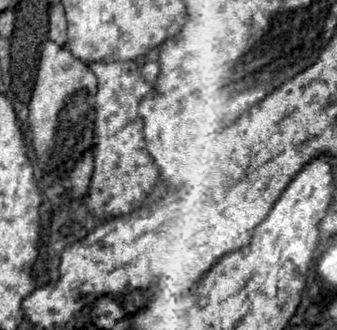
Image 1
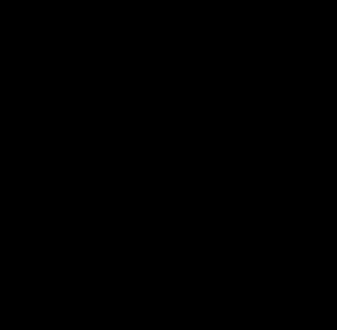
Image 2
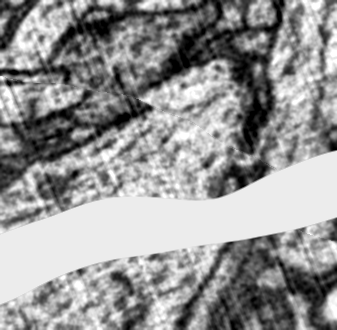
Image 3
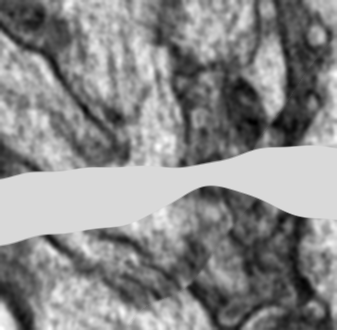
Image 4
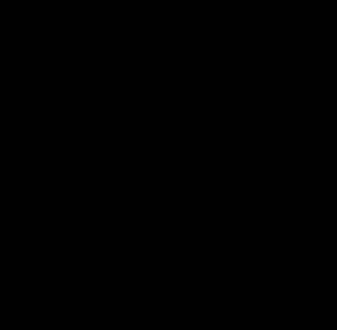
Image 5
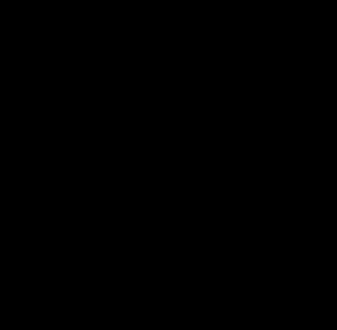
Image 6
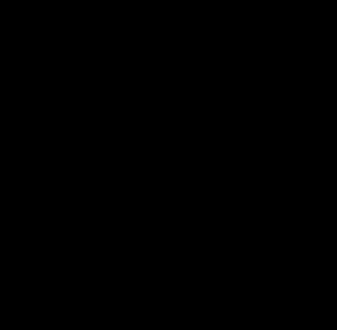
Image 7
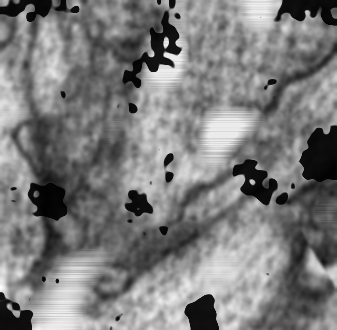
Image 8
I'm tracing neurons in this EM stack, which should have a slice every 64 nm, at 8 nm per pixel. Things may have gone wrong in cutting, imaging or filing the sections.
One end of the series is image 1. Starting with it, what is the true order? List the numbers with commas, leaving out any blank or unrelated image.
1, 4, 8, 3

